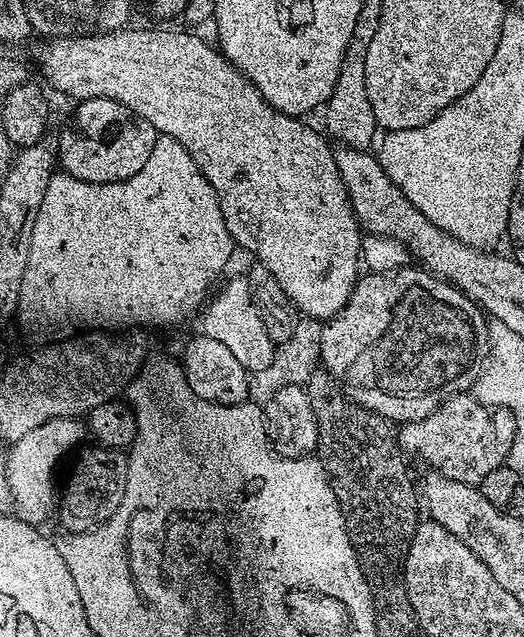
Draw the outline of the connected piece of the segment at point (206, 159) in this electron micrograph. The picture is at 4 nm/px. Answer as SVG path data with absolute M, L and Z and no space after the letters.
M124 27L115 29L111 33L89 33L85 37L52 37L39 49L39 69L43 77L59 93L72 97L72 102L88 101L89 99L113 99L129 111L141 115L141 119L148 121L155 129L156 134L172 137L193 155L193 163L201 167L205 179L213 187L213 191L219 197L221 203L221 215L225 219L225 227L229 227L229 235L234 239L240 250L248 249L255 256L254 260L264 265L269 271L273 271L273 279L281 283L285 295L293 302L296 309L304 318L316 317L319 323L326 322L349 303L349 297L353 295L355 285L361 276L361 254L363 251L364 234L359 228L359 221L355 218L355 212L351 206L349 195L345 191L345 183L341 179L341 171L337 171L335 162L335 149L332 142L322 132L318 133L311 125L306 125L306 120L290 117L288 113L277 111L261 95L261 91L253 81L236 67L233 62L227 60L222 52L214 44L202 41L195 31L181 29L131 29Z

